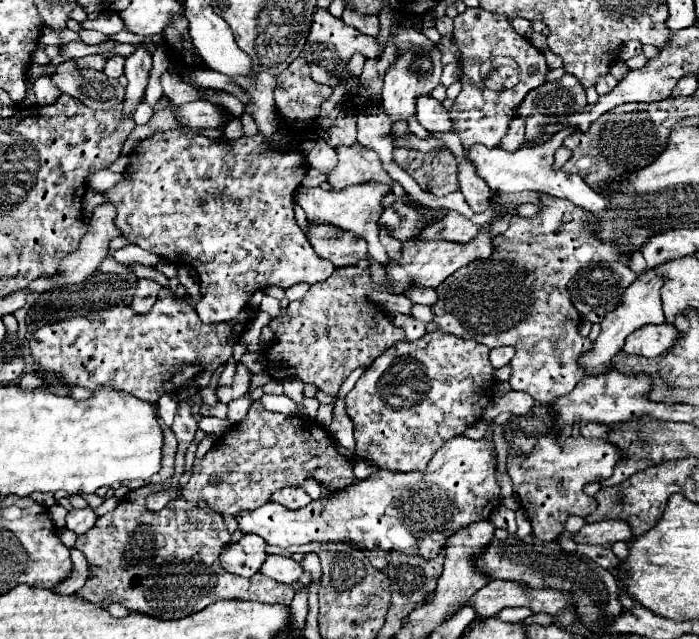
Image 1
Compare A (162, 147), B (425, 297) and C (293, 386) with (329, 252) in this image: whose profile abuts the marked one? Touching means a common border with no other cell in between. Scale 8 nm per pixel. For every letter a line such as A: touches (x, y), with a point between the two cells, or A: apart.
A: touches (317, 253)
B: apart
C: apart

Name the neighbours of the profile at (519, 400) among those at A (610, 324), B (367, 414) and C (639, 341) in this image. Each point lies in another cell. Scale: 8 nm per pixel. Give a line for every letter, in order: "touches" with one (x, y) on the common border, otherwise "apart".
A: apart
B: touches (487, 406)
C: apart

